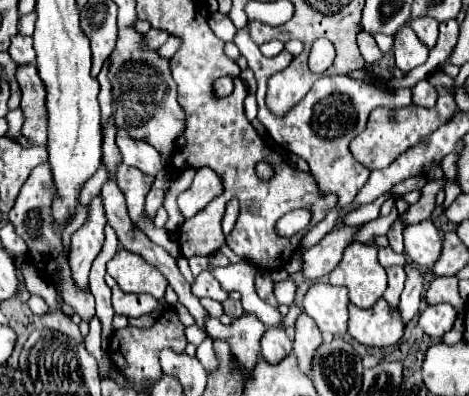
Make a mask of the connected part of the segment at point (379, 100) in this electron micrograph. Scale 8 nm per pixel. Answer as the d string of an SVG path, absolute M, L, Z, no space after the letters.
M243 26L241 30L237 30L235 34L235 46L241 50L241 54L247 58L249 68L255 72L255 80L257 80L257 102L259 102L259 114L257 118L263 122L263 126L267 128L267 132L273 136L273 140L277 144L281 144L283 148L287 148L289 152L301 156L303 160L307 160L311 174L319 186L321 194L335 194L337 196L337 206L331 210L331 214L327 214L327 218L323 218L323 222L319 222L317 226L313 226L301 240L301 252L309 250L311 246L319 244L323 234L329 234L335 226L337 226L337 216L341 214L343 208L351 206L355 196L359 194L359 190L367 184L369 180L369 170L359 164L351 150L349 150L349 142L361 134L365 130L367 124L367 116L373 108L391 108L391 110L399 110L411 104L411 90L395 90L395 92L387 92L383 88L377 88L373 84L365 84L365 82L357 82L351 80L347 76L333 76L333 78L321 78L317 80L311 90L307 92L307 96L295 104L289 112L285 112L283 116L273 114L267 104L265 104L265 94L267 94L267 82L269 78L279 72L285 70L293 56L283 50L279 52L275 58L265 58L259 49L259 46L251 40L249 36L249 28Z

